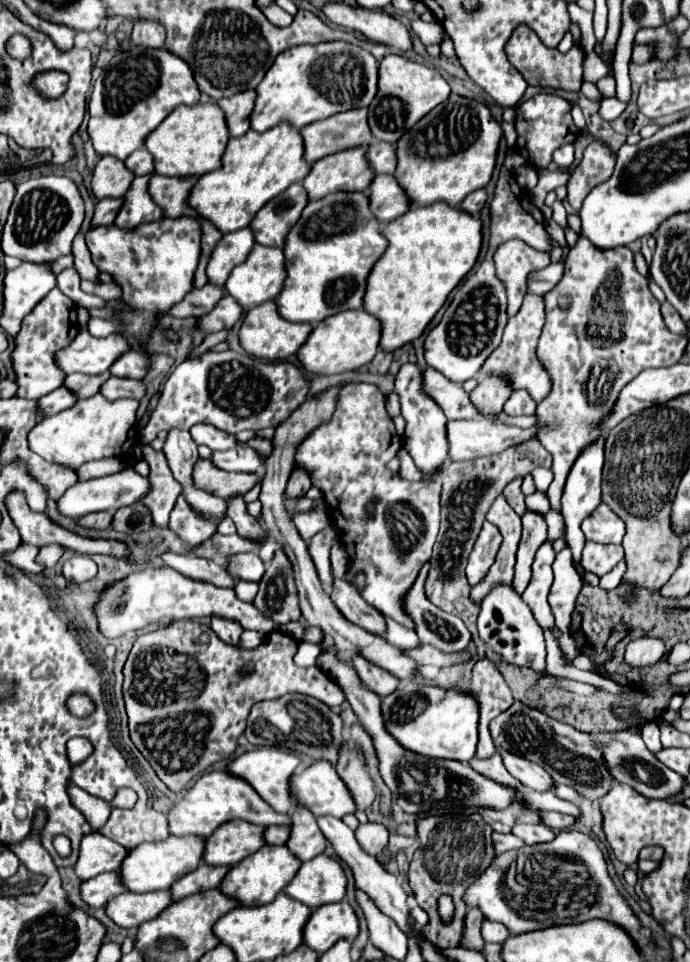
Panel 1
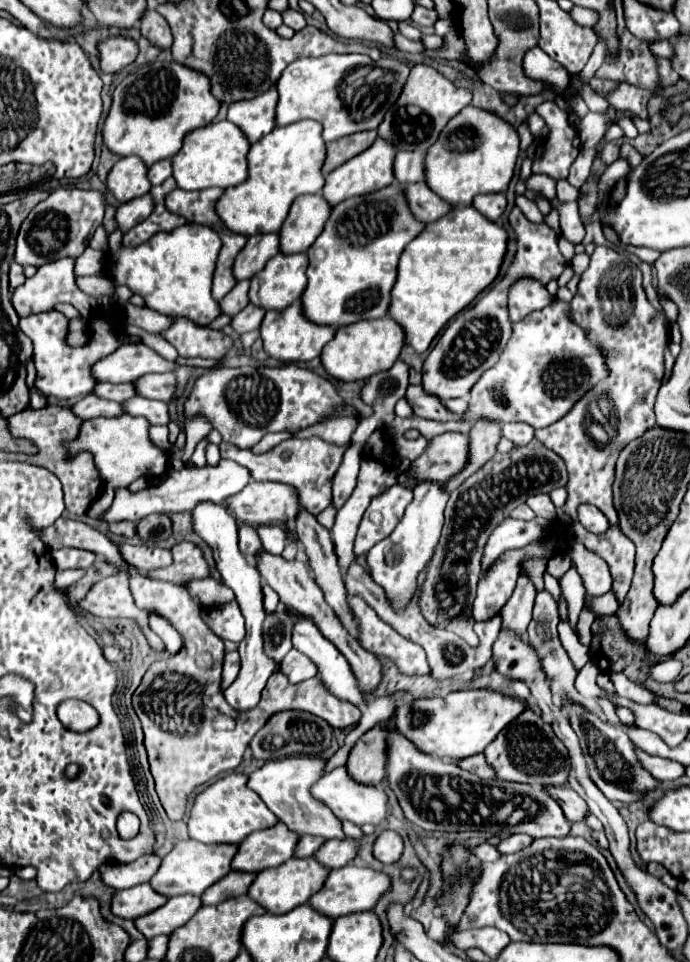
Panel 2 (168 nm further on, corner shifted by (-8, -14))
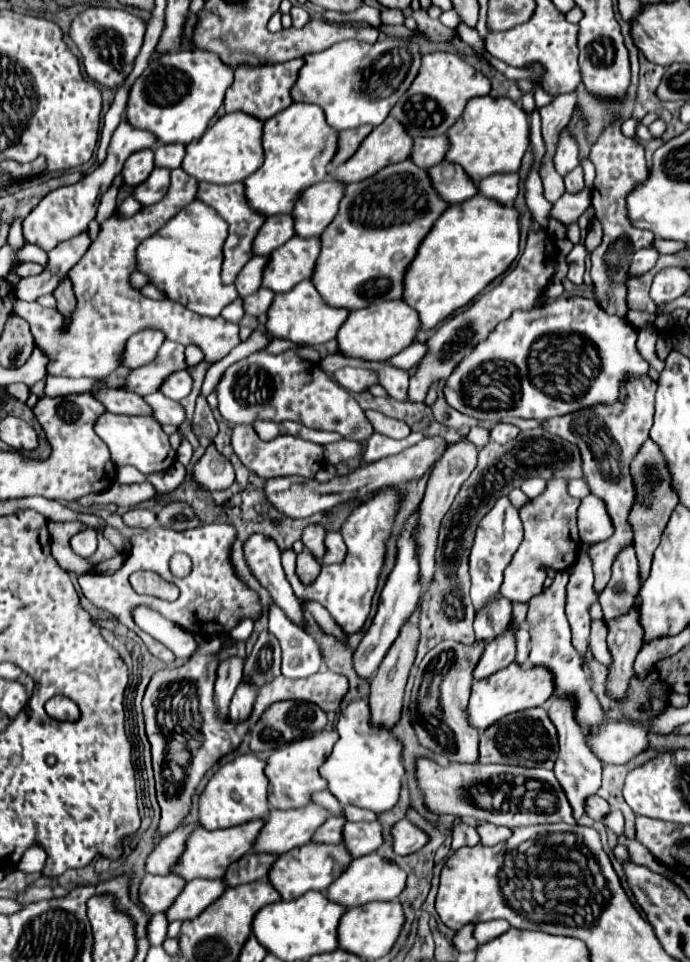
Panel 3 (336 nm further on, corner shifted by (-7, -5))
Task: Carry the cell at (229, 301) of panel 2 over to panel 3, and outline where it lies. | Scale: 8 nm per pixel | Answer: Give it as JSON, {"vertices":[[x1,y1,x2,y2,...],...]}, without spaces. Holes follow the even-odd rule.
{"vertices":[[251,257,251,261,241,269,241,273,235,279,235,289,241,297,247,297,261,287,261,273,265,263,267,257]]}

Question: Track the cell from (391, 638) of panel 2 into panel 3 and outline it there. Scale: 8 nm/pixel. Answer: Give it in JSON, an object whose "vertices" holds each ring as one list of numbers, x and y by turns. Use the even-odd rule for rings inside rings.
{"vertices":[[389,487,389,489,381,489,369,501,361,503,341,527,341,535,343,535,343,541,347,545,347,559,341,565,325,565,325,569,321,569,321,575,317,577,317,581,309,587,301,585,297,575,295,575,296,553,292,549,281,552,282,567,295,595,301,601,303,599,319,601,323,607,327,607,331,617,347,633,361,631,367,617,369,617,371,599,373,599,373,593,377,589,379,571,383,567,385,539,389,537,391,523,393,523,393,517,397,513,397,503,399,503,401,495,403,495,401,491,395,491]]}

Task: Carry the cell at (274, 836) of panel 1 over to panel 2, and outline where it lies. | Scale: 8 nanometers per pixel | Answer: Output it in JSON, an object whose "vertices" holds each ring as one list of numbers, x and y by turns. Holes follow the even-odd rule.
{"vertices":[[302,836,300,846,296,846,296,856,298,858,314,856,324,842,326,842,326,838,320,838,320,836]]}

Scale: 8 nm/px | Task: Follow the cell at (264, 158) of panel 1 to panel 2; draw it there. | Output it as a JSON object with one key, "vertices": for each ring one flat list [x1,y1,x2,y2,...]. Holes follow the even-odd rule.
{"vertices":[[300,120,282,128,274,128,272,134,264,136,260,142,252,144,248,154,248,180,234,188,224,190,224,196,216,204,216,212,232,232,252,236,262,232,278,232,284,224,290,204,302,194,318,194,324,186,322,164,326,160,326,144,322,140,322,126,316,120]]}

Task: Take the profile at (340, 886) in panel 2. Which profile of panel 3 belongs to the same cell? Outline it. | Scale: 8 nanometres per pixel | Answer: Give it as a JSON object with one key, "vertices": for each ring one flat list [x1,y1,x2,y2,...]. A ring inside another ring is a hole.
{"vertices":[[369,853,365,857,351,861,351,865,347,867,347,873,343,873,343,877,339,877,339,881,335,881,335,885,331,885,331,889,327,889,325,893,327,897,331,897,331,901,339,901,339,905,347,909,353,905,365,905,371,901,393,901,403,891,405,877,407,877,405,871,397,863,387,861,377,853]]}

